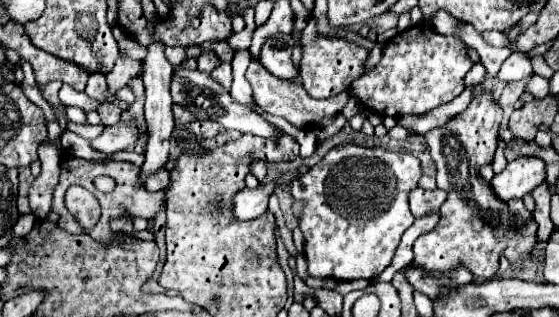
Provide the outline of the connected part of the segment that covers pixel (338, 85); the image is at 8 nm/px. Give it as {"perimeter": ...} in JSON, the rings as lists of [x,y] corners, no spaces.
{"perimeter":[[[310,16],[306,28],[302,30],[302,60],[300,60],[302,86],[312,98],[336,96],[336,94],[348,90],[348,84],[352,84],[352,80],[356,80],[356,76],[364,74],[368,56],[370,56],[370,50],[364,46],[352,44],[344,38],[320,36],[316,30],[316,20]]]}

